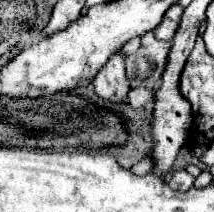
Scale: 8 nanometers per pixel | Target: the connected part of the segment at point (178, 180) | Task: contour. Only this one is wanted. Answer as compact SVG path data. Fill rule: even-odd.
M176 170L176 172L172 172L172 174L166 178L166 182L168 182L170 188L176 188L176 190L180 190L180 192L186 192L188 188L192 188L194 176L190 176L186 170Z

